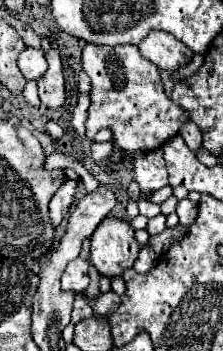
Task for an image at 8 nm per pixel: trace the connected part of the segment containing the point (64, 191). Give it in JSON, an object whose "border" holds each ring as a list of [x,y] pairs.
{"border":[[[68,181],[54,195],[54,199],[50,201],[50,213],[52,213],[54,225],[58,225],[64,219],[64,215],[68,213],[68,209],[74,203],[74,195],[76,195],[76,181]]]}

